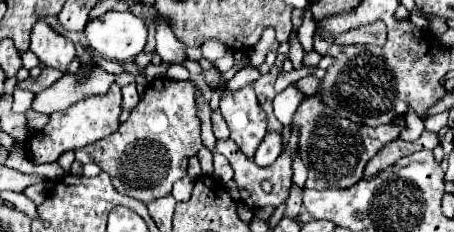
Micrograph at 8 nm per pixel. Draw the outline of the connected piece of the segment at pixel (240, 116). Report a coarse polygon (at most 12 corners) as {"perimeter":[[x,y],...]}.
{"perimeter":[[218,68],[202,72],[220,92],[230,138],[254,158],[266,134],[266,112],[252,84],[228,90]]}

